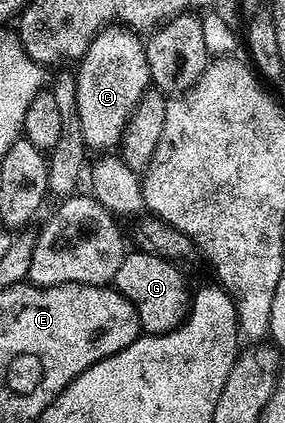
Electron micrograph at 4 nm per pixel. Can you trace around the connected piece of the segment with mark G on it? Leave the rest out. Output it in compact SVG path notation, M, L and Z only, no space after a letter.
M141 248L127 253L120 264L112 283L136 308L138 319L147 335L167 334L186 321L192 305L191 287L186 287L186 278L177 270L175 263L168 258L159 258L149 250Z

